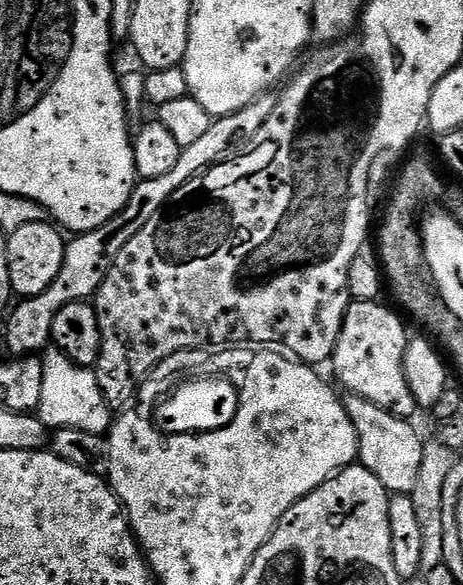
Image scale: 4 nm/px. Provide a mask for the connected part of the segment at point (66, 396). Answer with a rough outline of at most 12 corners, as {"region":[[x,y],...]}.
{"region":[[45,351],[40,421],[103,437],[114,412],[95,371]]}

